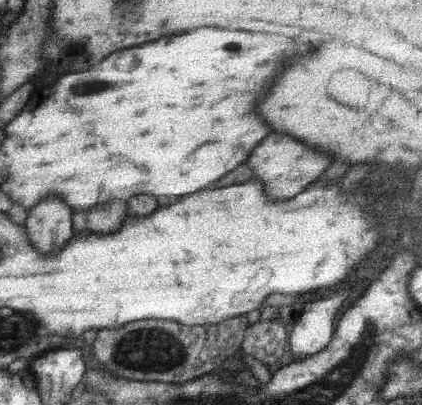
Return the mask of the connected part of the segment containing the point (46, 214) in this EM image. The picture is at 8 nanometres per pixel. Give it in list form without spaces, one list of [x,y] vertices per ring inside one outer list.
[[[58,195],[44,197],[36,207],[30,209],[28,231],[32,235],[32,243],[40,247],[40,251],[56,253],[74,237],[72,225],[72,207]]]

